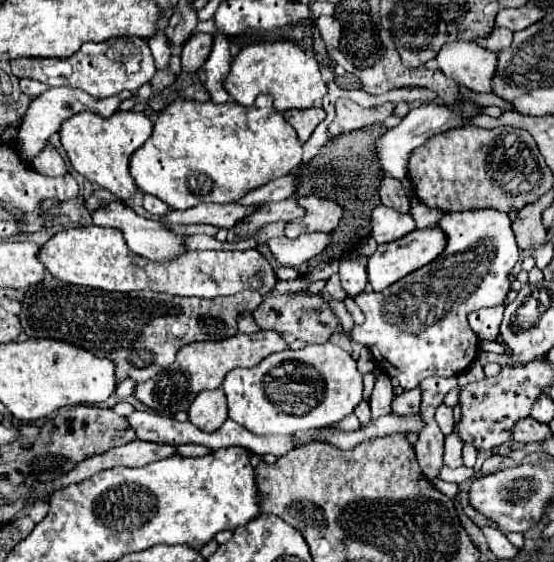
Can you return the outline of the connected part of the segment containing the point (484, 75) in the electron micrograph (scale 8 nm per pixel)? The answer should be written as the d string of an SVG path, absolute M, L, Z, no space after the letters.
M455 40L445 44L435 60L439 70L457 84L465 84L473 92L487 92L491 88L491 76L495 74L495 54L491 50L475 42Z

